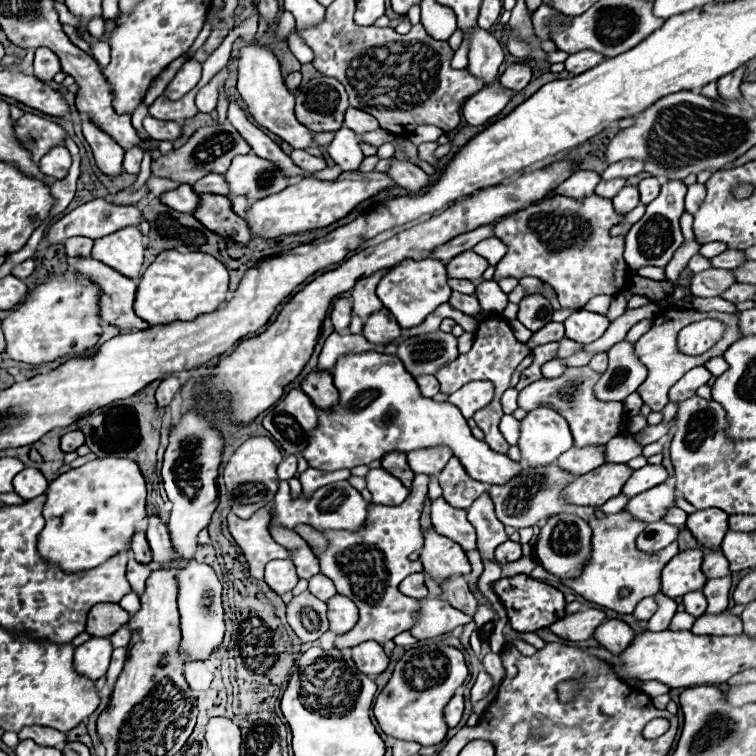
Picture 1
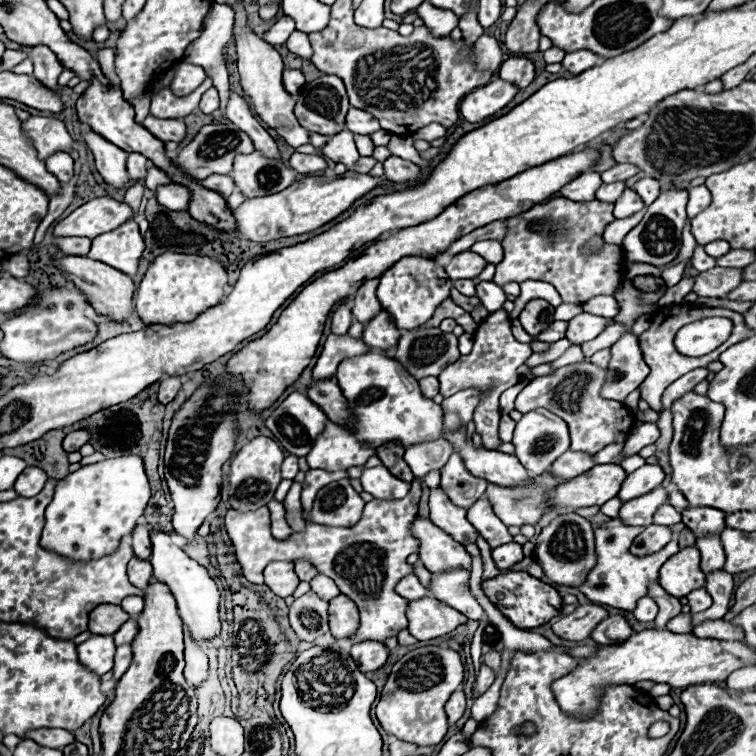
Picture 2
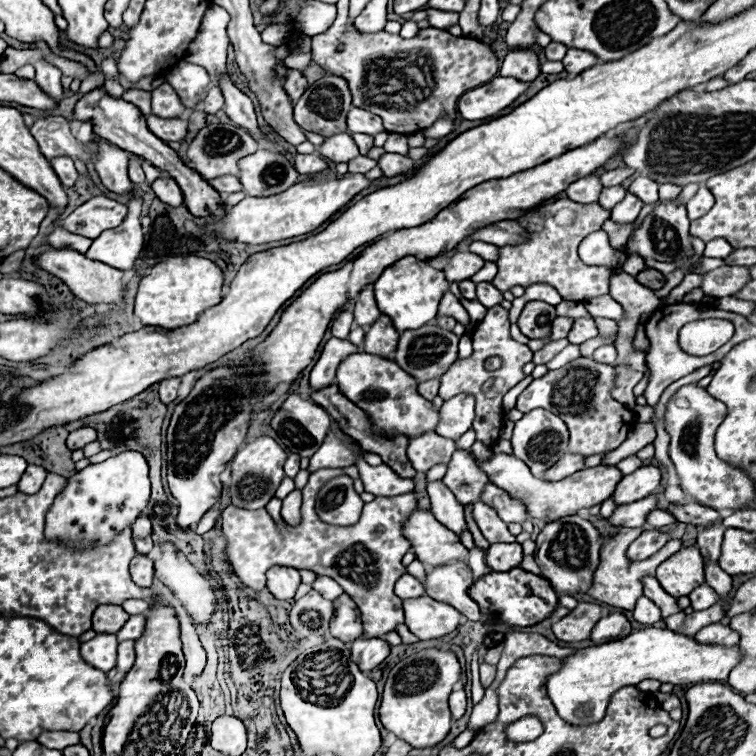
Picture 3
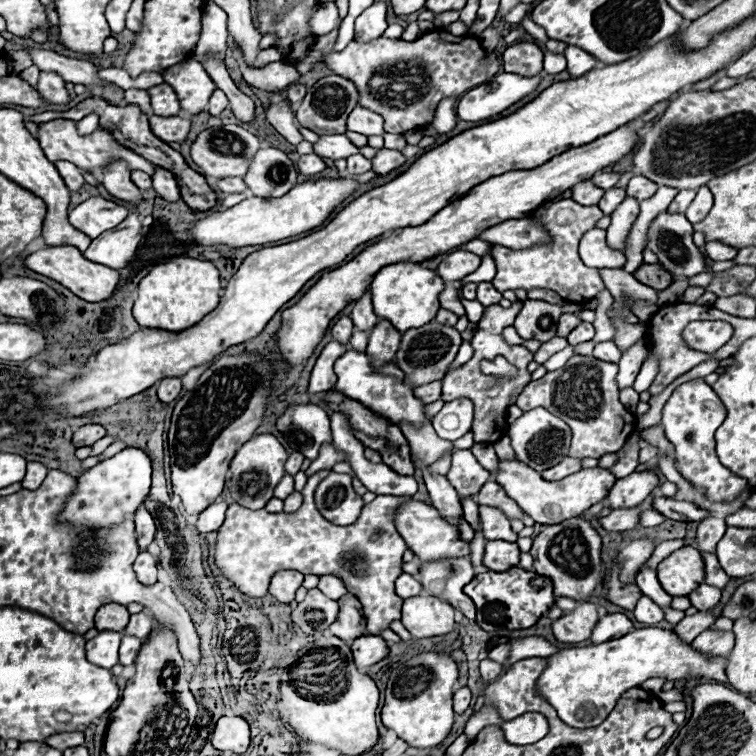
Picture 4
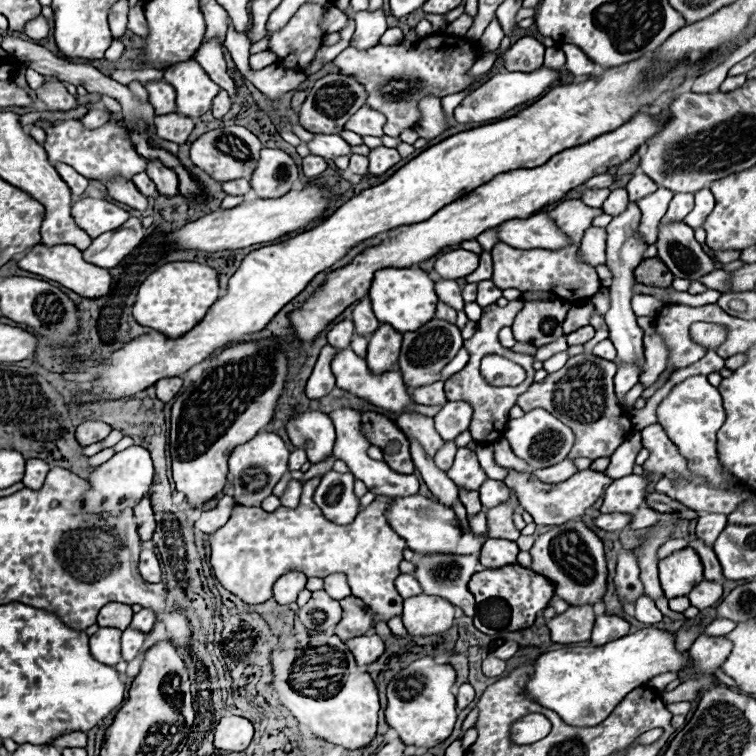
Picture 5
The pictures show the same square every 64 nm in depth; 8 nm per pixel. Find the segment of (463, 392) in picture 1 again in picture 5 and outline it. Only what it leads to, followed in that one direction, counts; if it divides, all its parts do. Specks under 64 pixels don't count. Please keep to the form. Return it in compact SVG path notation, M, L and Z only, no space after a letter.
M446 402L446 406L434 416L436 430L444 440L456 438L460 432L468 430L472 418L472 408L468 402Z

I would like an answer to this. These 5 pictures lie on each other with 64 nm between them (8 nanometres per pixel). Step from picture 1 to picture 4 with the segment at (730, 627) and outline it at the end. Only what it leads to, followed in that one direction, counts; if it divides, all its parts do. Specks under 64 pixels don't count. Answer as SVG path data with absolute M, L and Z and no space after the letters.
M706 630L698 638L694 638L692 648L702 654L710 654L716 658L724 658L734 648L734 634L732 632L716 632Z

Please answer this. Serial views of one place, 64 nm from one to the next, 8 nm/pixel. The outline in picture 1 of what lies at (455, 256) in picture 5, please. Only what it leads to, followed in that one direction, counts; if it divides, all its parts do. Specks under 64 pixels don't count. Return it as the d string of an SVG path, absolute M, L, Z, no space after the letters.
M468 250L458 254L446 264L446 272L450 278L460 278L460 280L476 280L482 278L482 272L488 268L486 258L478 256L476 252Z

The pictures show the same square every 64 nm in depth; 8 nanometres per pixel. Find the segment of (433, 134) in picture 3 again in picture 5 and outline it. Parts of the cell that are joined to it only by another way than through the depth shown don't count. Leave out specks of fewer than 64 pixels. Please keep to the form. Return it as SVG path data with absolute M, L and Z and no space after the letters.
M473 87L466 89L466 92L460 92L460 94L452 94L442 98L442 106L444 106L444 110L446 110L446 114L448 114L448 122L450 122L450 126L454 126L456 122L452 122L452 112L454 112L454 108L458 106L474 90Z

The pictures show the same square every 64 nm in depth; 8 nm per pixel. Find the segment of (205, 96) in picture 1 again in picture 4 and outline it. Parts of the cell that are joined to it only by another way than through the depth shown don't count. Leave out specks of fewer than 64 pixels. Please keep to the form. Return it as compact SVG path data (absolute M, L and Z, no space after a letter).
M216 90L212 94L212 98L210 98L210 108L208 110L210 110L212 116L220 116L220 112L224 108L228 108L228 98L226 98L226 94L222 90Z

